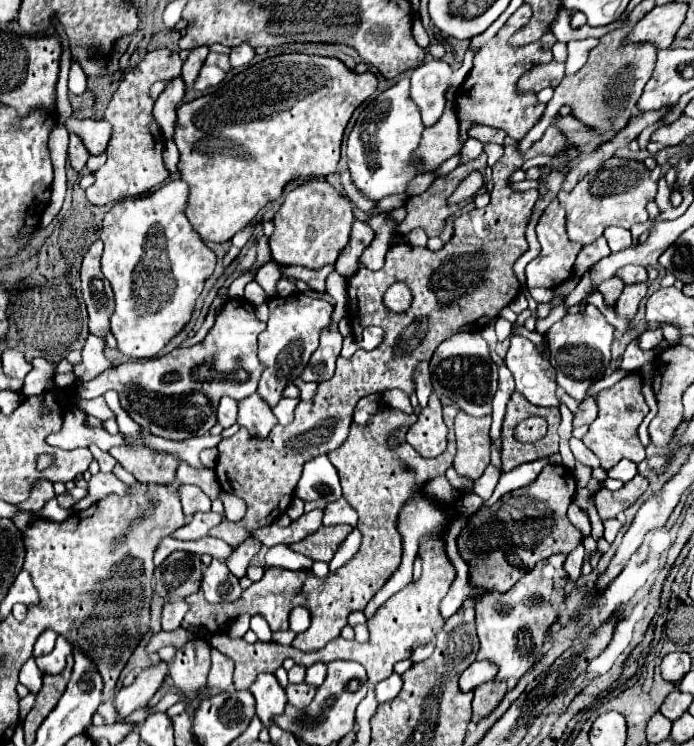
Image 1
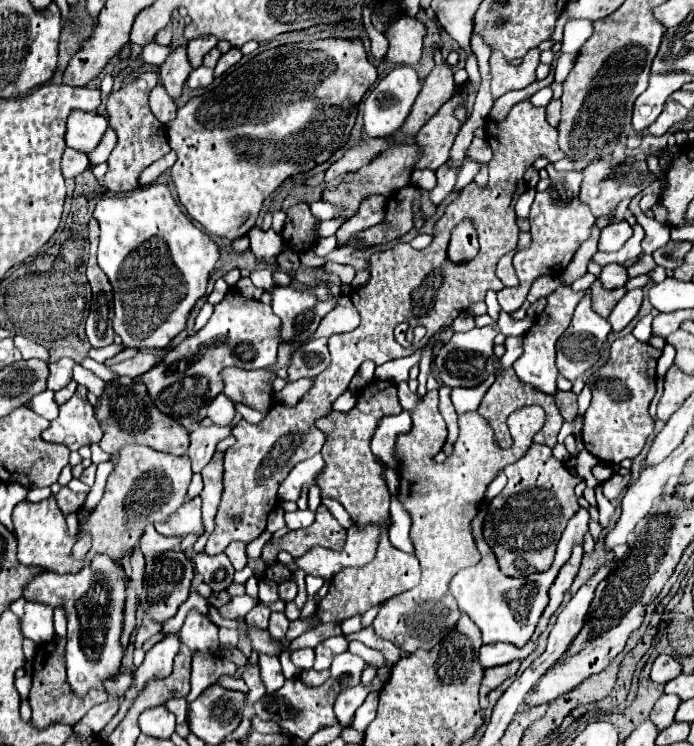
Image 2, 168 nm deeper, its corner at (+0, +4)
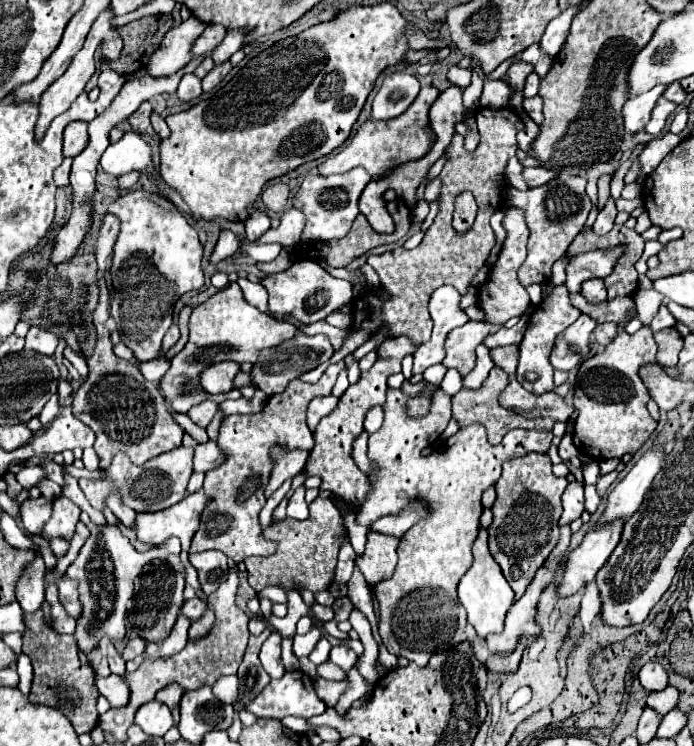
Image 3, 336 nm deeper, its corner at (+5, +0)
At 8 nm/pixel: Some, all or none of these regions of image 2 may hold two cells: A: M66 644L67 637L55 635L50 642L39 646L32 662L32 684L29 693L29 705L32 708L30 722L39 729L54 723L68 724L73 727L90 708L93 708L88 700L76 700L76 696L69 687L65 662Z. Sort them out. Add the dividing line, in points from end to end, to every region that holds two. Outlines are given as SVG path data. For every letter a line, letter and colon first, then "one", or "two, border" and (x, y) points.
A: one

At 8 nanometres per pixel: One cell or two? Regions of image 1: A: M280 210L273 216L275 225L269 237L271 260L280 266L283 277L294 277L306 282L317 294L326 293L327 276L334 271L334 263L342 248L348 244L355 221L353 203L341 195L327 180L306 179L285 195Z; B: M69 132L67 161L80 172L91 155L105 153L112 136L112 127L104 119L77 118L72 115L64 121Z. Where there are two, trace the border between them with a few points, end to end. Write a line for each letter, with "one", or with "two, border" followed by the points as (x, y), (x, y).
A: two, border (333, 265), (329, 263), (317, 270), (294, 265), (280, 267)
B: two, border (69, 135), (77, 135), (81, 143), (91, 154)

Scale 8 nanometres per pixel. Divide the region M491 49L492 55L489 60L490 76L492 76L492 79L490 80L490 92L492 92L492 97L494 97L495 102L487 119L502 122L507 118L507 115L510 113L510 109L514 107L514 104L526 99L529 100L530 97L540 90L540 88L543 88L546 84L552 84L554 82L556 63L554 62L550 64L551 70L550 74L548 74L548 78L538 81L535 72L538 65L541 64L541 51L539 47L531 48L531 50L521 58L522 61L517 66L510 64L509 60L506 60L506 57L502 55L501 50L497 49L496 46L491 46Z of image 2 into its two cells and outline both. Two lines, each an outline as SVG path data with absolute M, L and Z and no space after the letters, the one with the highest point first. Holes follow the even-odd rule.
M491 46L492 55L490 56L490 92L494 99L500 98L510 90L522 90L536 82L536 68L541 64L540 48L531 48L518 64L510 64L509 60L502 55L500 49Z
M555 62L550 64L551 70L550 74L548 74L548 78L544 78L544 80L540 81L536 80L536 82L533 82L530 86L519 91L510 90L506 94L502 94L500 98L495 99L487 119L496 122L504 121L510 113L510 109L514 107L514 104L526 99L529 100L540 88L543 88L546 84L552 84L554 82L555 65Z

